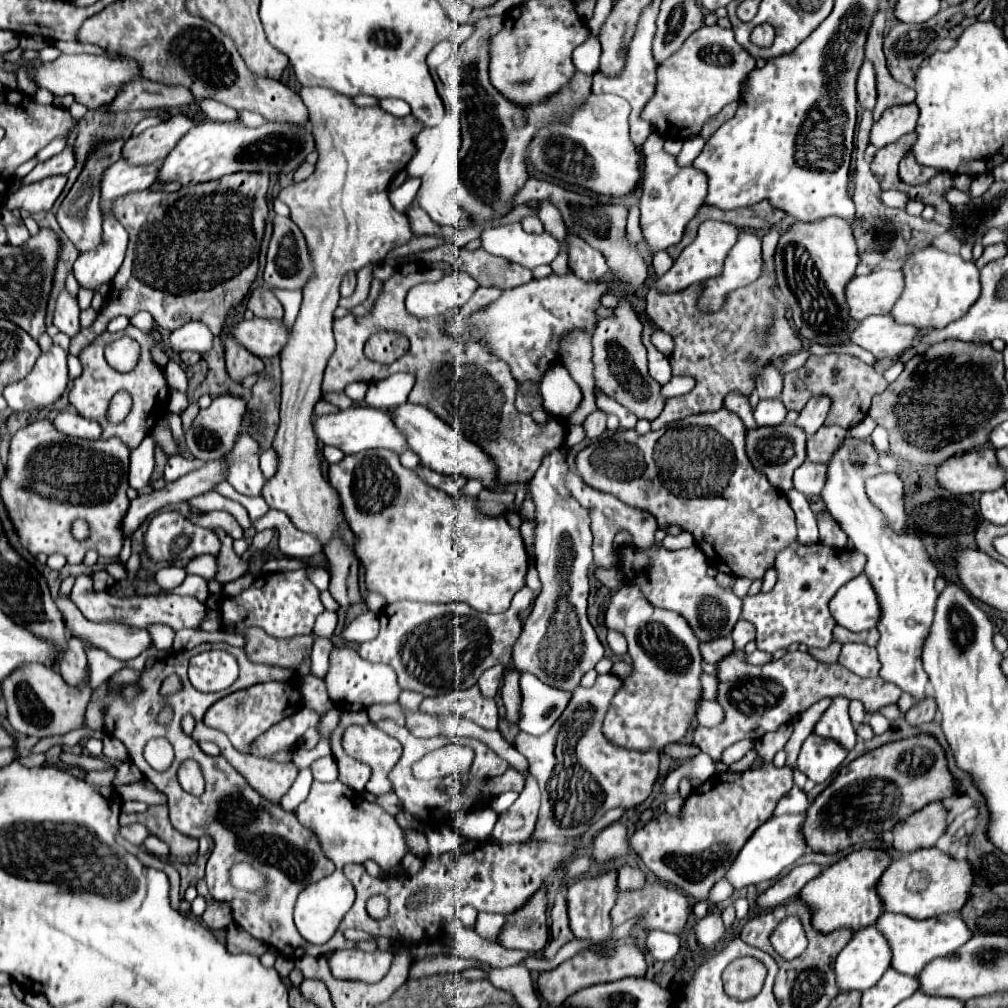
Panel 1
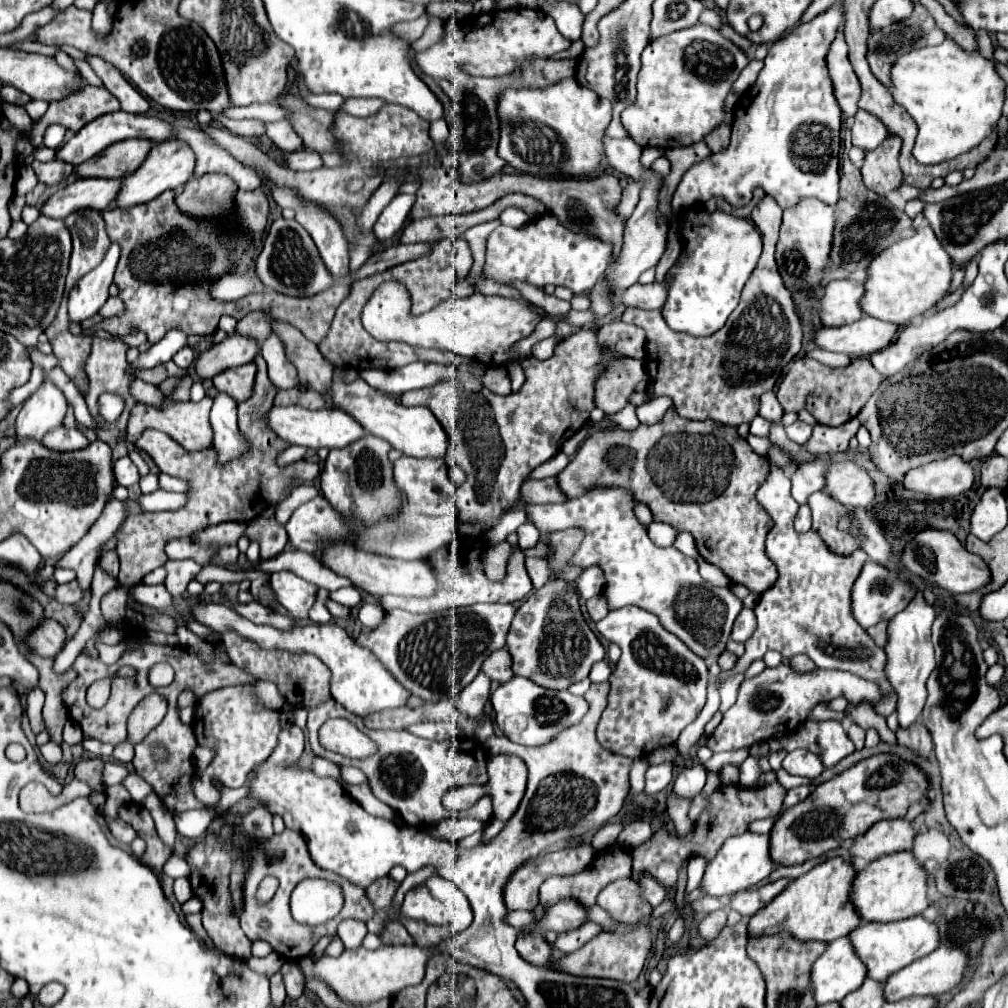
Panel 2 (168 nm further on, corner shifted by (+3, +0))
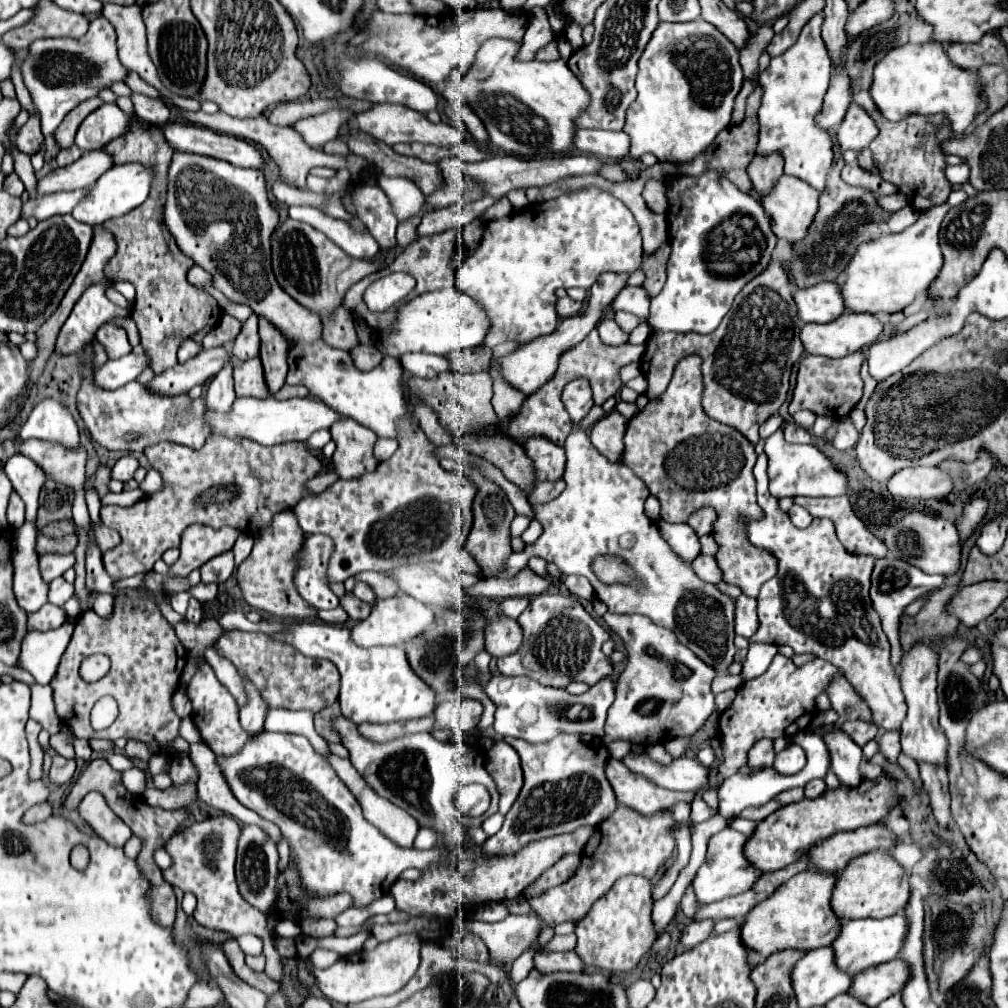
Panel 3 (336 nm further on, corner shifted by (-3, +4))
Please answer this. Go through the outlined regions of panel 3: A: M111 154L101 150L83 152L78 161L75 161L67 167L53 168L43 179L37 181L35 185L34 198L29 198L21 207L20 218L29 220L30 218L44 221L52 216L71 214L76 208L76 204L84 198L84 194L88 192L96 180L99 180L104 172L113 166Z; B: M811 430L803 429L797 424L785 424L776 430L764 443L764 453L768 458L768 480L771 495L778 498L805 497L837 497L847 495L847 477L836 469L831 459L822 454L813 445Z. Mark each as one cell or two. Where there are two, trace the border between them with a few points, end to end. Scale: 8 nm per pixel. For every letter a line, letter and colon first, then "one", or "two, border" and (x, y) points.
A: two, border (88, 188), (60, 190), (37, 196)
B: two, border (783, 428), (783, 437), (788, 442), (796, 444), (811, 443)

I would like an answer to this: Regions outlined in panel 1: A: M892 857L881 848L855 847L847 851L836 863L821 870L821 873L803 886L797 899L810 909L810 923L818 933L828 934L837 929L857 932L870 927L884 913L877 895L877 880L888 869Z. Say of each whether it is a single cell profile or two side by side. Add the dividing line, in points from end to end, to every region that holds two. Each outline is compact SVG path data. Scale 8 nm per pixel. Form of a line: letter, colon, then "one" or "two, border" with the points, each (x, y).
A: one

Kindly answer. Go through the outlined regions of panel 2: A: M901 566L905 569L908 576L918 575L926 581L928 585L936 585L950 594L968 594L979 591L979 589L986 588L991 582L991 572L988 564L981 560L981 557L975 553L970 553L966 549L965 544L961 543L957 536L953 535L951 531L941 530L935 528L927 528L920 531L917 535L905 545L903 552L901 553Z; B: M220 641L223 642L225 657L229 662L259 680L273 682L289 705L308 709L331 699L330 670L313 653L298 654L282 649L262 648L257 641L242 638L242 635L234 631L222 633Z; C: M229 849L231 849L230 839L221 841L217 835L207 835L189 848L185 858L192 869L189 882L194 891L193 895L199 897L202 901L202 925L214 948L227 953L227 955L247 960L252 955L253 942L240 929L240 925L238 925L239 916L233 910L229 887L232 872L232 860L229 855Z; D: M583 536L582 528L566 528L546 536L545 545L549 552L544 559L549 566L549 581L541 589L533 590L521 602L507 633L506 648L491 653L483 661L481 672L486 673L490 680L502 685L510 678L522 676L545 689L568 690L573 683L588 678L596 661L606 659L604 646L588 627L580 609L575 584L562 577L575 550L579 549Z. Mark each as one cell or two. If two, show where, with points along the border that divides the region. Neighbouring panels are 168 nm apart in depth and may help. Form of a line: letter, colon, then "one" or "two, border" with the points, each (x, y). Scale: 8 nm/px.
A: one
B: one
C: one
D: two, border (506, 647), (511, 659), (511, 671), (514, 676)

